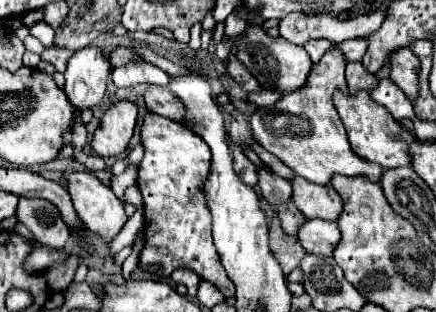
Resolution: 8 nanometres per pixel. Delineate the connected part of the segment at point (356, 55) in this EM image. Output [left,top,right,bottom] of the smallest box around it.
[337,38,367,62]

